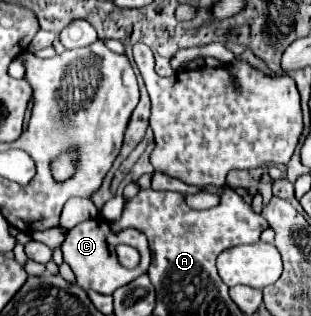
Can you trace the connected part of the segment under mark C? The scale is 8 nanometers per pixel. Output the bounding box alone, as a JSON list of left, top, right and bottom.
[62,219,152,295]

